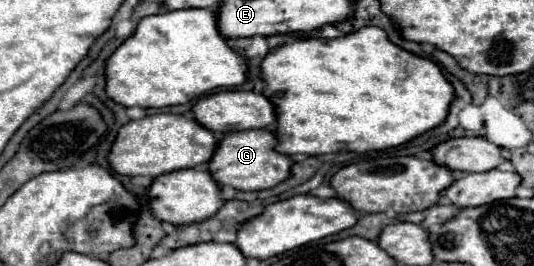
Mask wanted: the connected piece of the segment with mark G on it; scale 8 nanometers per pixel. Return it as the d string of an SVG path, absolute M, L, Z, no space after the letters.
M270 129L232 131L218 139L218 147L208 161L208 171L218 185L230 185L238 191L260 191L282 183L288 177L292 159L274 151L276 137Z

